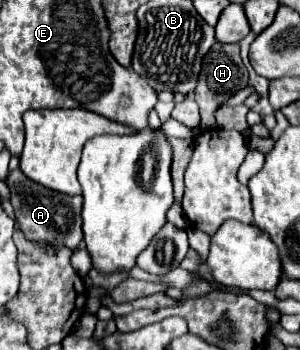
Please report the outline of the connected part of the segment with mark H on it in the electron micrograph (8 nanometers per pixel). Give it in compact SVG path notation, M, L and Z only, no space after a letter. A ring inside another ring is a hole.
M216 42L210 52L204 56L202 62L202 72L198 78L198 86L196 86L196 102L200 106L200 114L202 114L202 124L200 128L212 128L212 124L216 124L216 110L222 106L222 102L226 102L230 96L234 96L238 90L248 86L248 70L240 58L240 48L238 44L220 44Z

